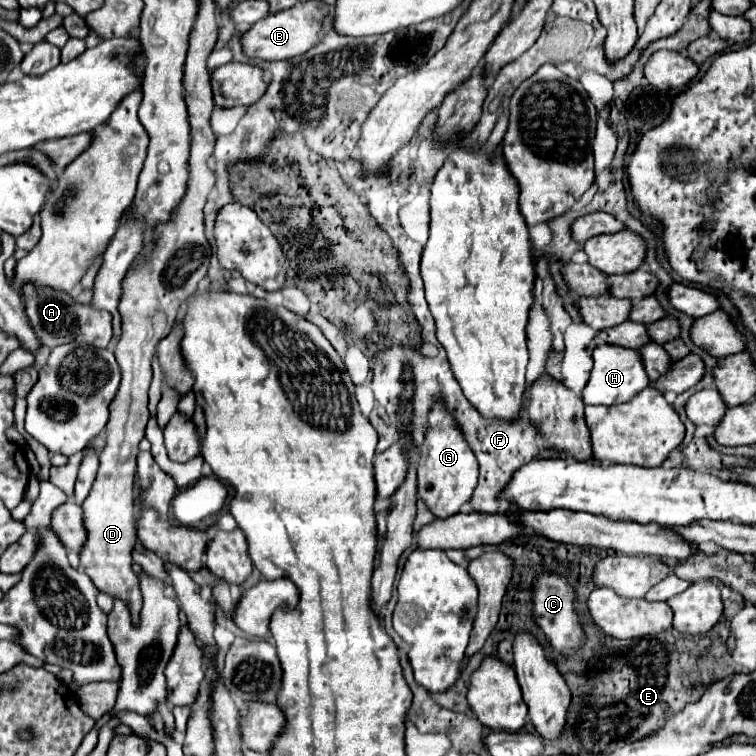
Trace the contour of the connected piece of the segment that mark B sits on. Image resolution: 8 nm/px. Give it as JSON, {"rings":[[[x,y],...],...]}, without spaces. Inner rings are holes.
{"rings":[[[304,2],[296,4],[284,12],[268,14],[256,24],[252,24],[246,32],[242,32],[242,52],[250,60],[288,60],[300,56],[318,42],[318,32],[322,28],[322,20],[326,16],[324,2]]]}

